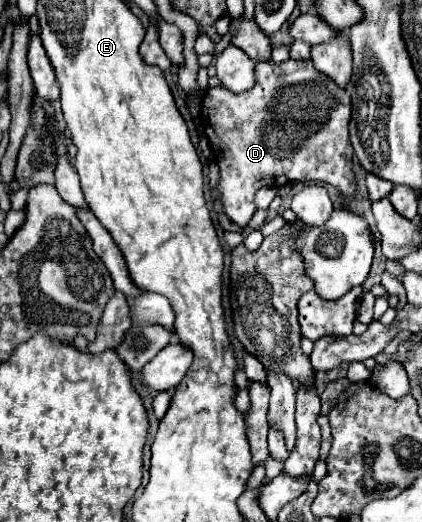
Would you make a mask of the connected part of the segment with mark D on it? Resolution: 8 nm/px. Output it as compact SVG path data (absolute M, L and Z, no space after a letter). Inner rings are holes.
M263 61L257 65L257 83L253 89L245 93L231 93L225 87L213 87L203 93L201 99L201 119L207 131L207 139L211 141L213 155L221 169L221 203L225 207L225 215L237 223L239 227L247 227L255 207L255 191L263 185L277 187L279 175L289 175L289 183L293 181L317 181L329 183L339 189L345 197L355 197L355 177L351 169L353 149L349 145L349 117L351 117L351 101L349 93L343 87L337 87L331 77L315 71L313 61L285 61L281 65L273 65ZM309 127L309 135L301 135L301 129Z

